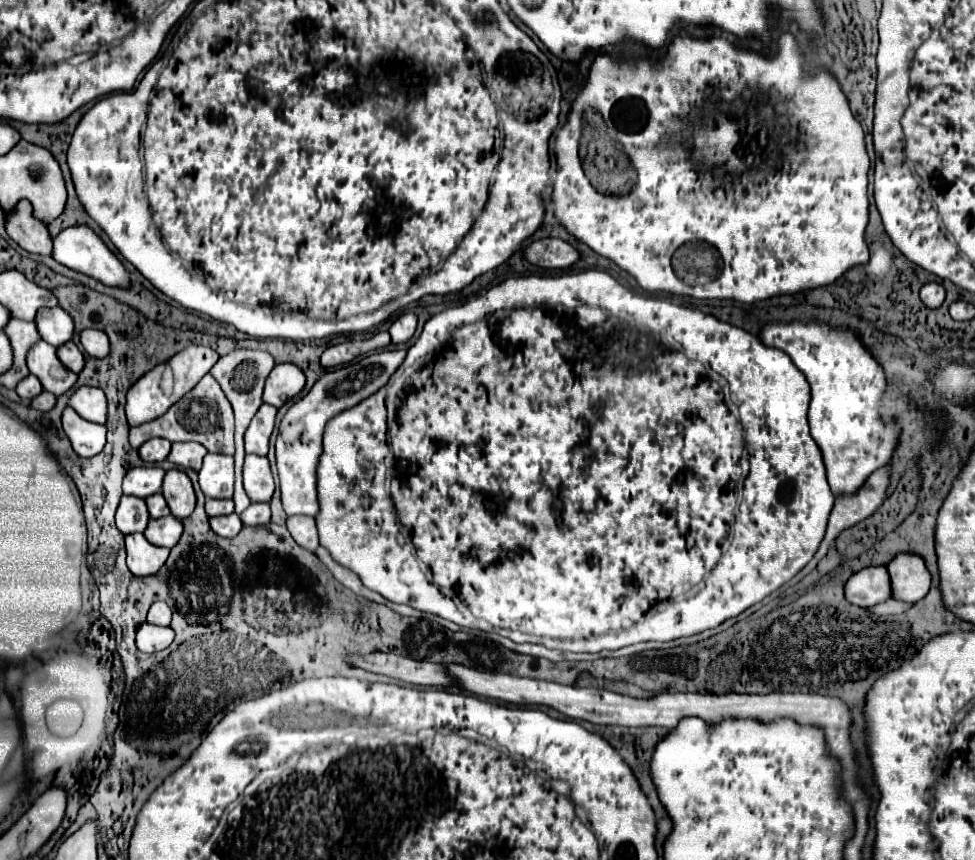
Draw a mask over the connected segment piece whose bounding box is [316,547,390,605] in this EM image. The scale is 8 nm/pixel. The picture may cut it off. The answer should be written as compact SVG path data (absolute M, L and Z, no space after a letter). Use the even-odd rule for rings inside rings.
M318 547L318 549L316 549L316 557L328 567L328 571L336 577L336 581L340 581L344 587L348 587L348 589L354 591L356 595L362 595L362 597L366 597L366 599L370 599L370 601L376 601L376 603L382 603L382 605L390 605L388 599L384 599L382 595L378 595L378 593L366 589L366 587L362 585L362 581L358 579L356 573L352 573L352 571L346 569L346 567L342 567L340 563L336 563L324 547Z

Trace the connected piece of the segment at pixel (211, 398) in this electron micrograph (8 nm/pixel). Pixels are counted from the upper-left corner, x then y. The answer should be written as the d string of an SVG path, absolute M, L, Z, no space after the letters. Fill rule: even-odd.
M204 375L200 379L200 383L190 393L186 393L176 405L172 405L162 417L130 429L132 449L138 449L142 443L146 443L148 439L154 439L154 437L162 437L172 443L196 441L196 443L202 443L208 449L208 453L234 455L234 415L232 415L232 407L228 403L228 399L222 393L216 379L212 375Z

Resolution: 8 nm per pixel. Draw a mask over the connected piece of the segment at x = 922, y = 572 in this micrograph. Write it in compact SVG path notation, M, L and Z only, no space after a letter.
M900 553L888 563L890 583L892 583L892 599L904 603L920 601L930 589L930 573L924 561L916 555Z

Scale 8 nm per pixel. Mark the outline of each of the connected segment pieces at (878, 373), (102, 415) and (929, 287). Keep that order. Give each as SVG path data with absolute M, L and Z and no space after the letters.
M772 323L762 329L760 339L764 345L788 353L792 363L804 373L812 389L808 411L810 433L822 451L830 489L834 495L854 493L872 471L890 461L900 433L896 425L884 423L878 415L886 387L882 367L852 331L830 329L820 323Z
M78 387L72 395L68 405L86 421L104 423L106 421L106 395L98 387Z
M926 283L926 285L920 289L920 299L922 299L928 307L932 307L932 309L940 307L942 301L944 301L944 297L946 297L946 291L944 291L944 287L938 285L938 283Z

